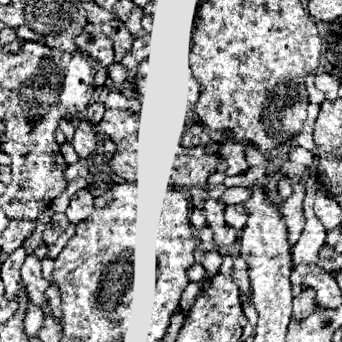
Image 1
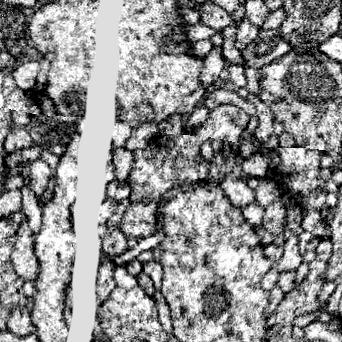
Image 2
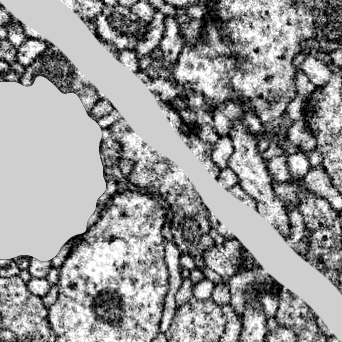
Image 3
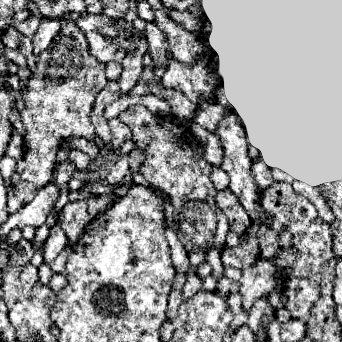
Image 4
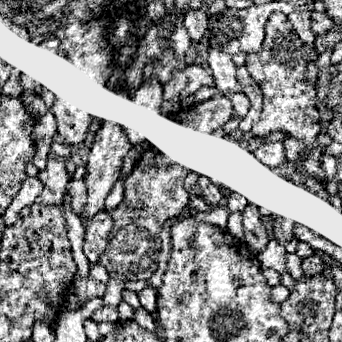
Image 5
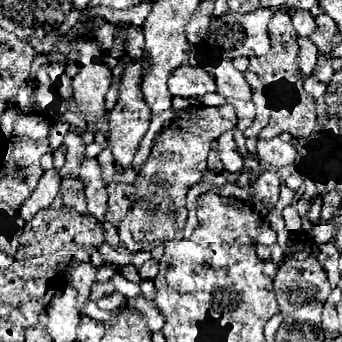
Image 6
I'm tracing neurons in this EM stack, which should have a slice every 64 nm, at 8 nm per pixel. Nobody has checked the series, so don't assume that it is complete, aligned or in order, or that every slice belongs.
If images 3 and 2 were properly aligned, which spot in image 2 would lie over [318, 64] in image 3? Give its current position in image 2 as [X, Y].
[26, 67]

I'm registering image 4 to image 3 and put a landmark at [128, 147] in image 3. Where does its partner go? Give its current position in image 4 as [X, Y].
[139, 136]

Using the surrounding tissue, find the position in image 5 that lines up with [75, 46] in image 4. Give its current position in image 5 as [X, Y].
[275, 39]

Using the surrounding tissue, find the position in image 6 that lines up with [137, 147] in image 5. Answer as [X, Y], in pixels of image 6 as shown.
[155, 126]

